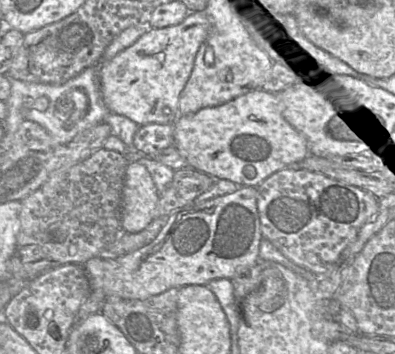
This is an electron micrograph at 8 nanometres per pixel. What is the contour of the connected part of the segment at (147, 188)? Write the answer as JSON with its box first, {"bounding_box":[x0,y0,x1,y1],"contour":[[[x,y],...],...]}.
{"bounding_box":[122,161,159,233],"contour":[[[130,161],[126,169],[122,195],[122,226],[128,233],[138,233],[154,219],[159,192],[146,166]]]}

